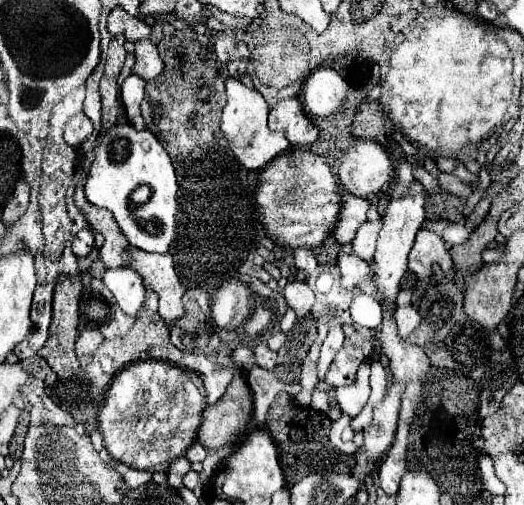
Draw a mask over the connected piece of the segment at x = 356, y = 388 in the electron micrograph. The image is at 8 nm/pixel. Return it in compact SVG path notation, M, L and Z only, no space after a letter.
M363 362L359 366L359 372L357 372L355 382L349 384L349 386L337 388L335 394L337 394L337 404L341 406L343 414L347 414L349 418L355 418L361 412L361 408L367 404L369 394L371 394L371 386L369 386L369 364Z

